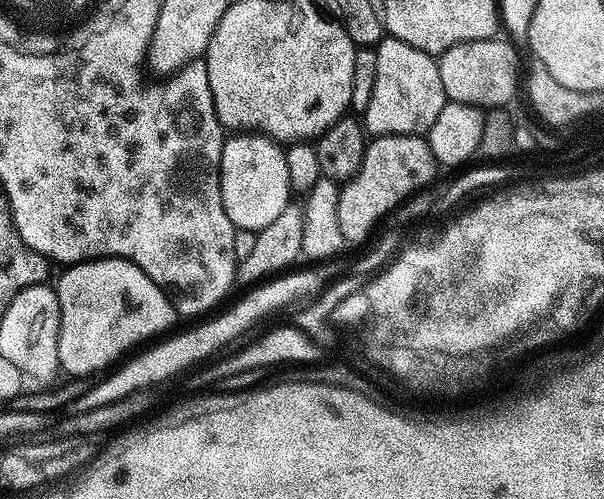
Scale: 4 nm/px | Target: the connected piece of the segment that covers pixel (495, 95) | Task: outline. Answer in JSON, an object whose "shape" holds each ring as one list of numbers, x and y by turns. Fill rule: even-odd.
{"shape":[[501,39,473,40,449,48,437,57,440,70,440,82,444,82,447,101,455,104,477,104,479,106,506,106,513,98,514,91,520,88,520,72,518,76,518,56,514,53,515,45,510,42,501,44]]}

